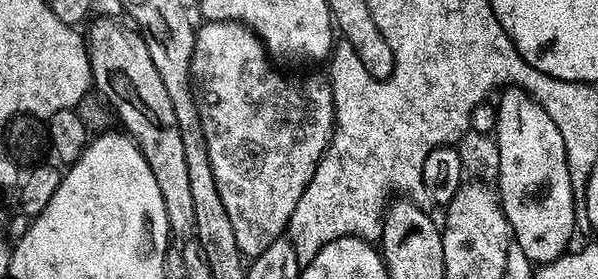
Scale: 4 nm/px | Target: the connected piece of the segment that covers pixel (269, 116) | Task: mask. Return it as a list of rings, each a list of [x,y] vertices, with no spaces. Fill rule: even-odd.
[[[208,22],[203,26],[205,28],[201,27],[196,33],[196,54],[192,59],[192,70],[199,87],[201,89],[204,87],[208,91],[205,96],[203,93],[202,100],[206,105],[207,119],[210,121],[208,145],[210,146],[212,169],[218,182],[218,192],[222,194],[222,202],[226,205],[226,214],[230,214],[230,222],[234,222],[234,238],[238,238],[240,252],[246,258],[255,258],[266,254],[266,250],[270,250],[270,246],[274,246],[274,242],[285,239],[288,223],[294,218],[294,210],[298,210],[298,202],[302,202],[302,194],[306,194],[317,166],[324,159],[324,155],[328,153],[328,145],[332,143],[336,130],[336,102],[332,93],[332,83],[327,75],[308,76],[305,80],[284,80],[276,77],[275,70],[271,68],[273,61],[270,59],[268,49],[264,46],[264,41],[245,24]]]

